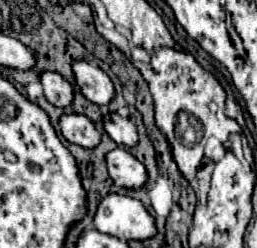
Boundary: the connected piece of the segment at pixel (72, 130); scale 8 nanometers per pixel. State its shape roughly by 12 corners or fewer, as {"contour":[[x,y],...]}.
{"contour":[[64,114],[60,128],[68,142],[96,148],[102,134],[82,114]]}

